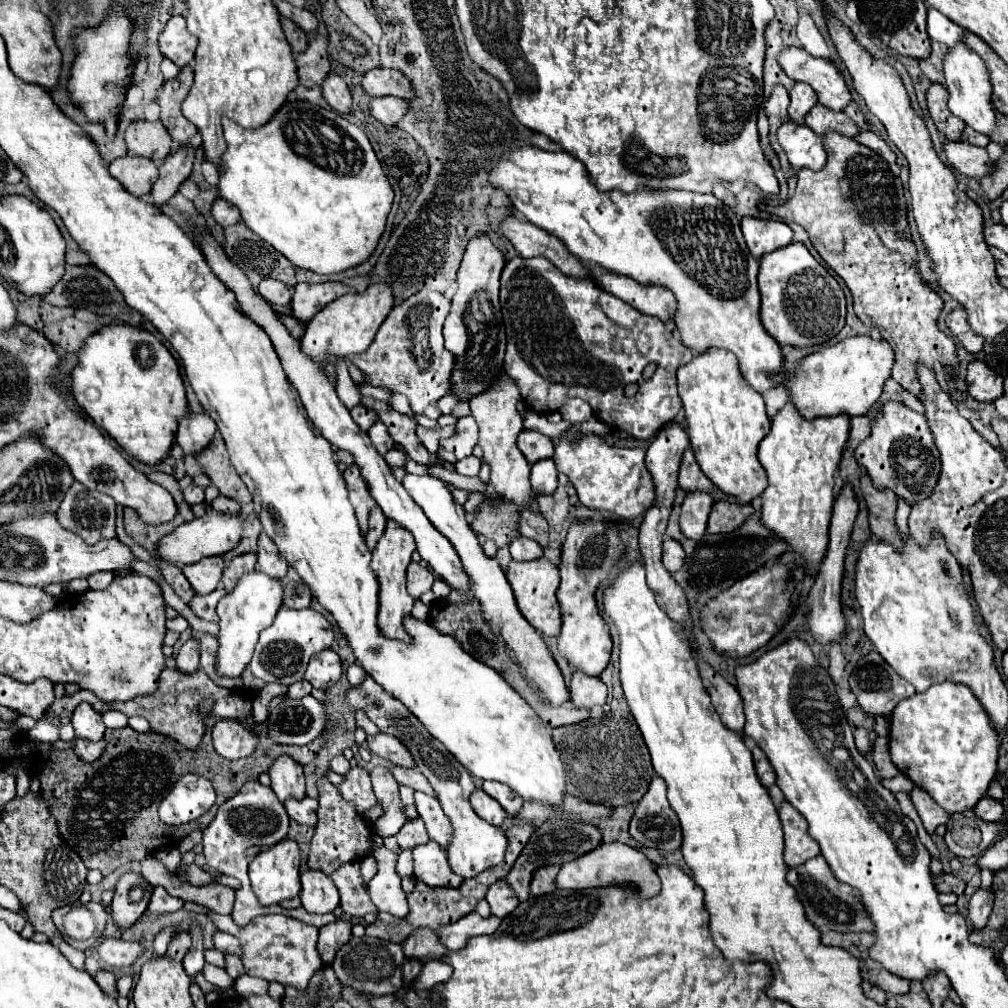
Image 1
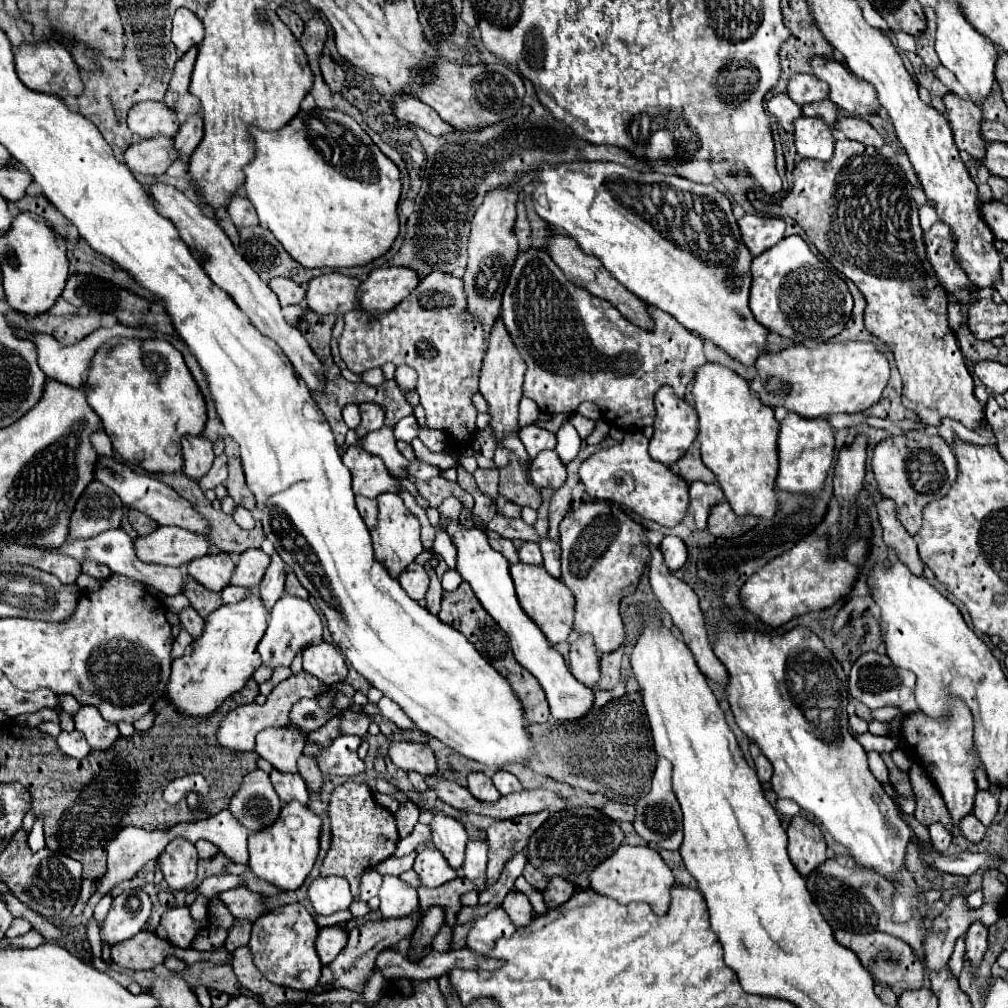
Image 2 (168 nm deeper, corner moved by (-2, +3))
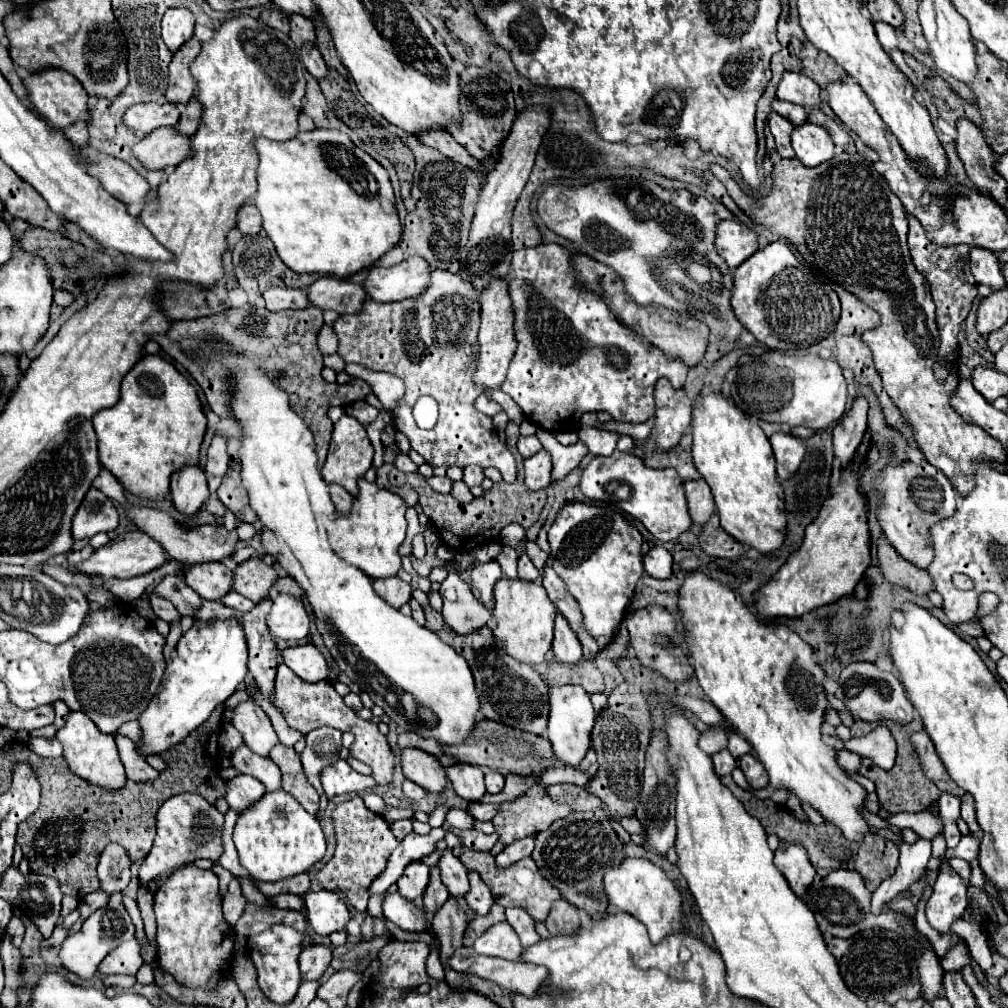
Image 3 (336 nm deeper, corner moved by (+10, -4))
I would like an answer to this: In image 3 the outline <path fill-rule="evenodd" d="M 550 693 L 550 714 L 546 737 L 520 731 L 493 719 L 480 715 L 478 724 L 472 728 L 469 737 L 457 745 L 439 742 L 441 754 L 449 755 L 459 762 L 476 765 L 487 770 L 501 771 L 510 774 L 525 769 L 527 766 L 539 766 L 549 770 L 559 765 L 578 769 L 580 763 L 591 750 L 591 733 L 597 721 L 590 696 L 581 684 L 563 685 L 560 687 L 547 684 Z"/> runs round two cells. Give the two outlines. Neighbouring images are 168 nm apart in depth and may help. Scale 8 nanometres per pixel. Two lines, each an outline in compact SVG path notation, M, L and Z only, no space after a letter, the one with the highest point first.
M547 684L550 693L550 714L546 738L551 741L552 752L560 765L578 769L580 763L591 750L591 733L597 721L590 696L581 684L563 685L560 687Z
M482 715L478 716L477 721L478 724L472 728L472 732L464 742L457 745L439 742L441 754L449 755L462 763L476 765L484 771L496 770L503 774L510 774L513 771L525 769L527 766L539 766L545 770L559 767L559 761L552 752L551 741L546 737L520 731L505 725L504 722L488 719Z

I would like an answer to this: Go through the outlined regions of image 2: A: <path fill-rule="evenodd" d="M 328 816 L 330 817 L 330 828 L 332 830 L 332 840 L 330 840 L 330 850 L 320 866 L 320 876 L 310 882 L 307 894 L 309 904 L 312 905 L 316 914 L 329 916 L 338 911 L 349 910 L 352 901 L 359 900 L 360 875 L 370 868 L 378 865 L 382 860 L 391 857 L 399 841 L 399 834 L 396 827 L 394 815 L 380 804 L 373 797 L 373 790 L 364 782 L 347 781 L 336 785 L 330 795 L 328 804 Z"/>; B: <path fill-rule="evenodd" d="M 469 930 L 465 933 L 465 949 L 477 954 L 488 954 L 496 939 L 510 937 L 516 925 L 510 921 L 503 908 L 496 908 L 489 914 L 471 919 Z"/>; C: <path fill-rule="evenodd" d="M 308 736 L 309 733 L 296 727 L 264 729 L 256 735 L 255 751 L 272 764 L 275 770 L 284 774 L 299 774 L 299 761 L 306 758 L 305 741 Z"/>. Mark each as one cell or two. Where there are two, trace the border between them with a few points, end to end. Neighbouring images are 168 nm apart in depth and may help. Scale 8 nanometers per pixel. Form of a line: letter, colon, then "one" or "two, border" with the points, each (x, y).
A: two, border (320, 875), (333, 874), (341, 876), (348, 883), (350, 892), (355, 899)
B: one
C: one

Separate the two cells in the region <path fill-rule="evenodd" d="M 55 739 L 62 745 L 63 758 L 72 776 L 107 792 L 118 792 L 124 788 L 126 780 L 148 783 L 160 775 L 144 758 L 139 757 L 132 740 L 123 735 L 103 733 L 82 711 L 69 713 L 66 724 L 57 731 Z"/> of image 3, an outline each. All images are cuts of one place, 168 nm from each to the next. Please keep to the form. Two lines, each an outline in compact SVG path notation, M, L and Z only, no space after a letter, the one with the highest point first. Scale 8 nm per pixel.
M71 711L64 727L57 731L55 739L62 745L63 758L72 776L79 777L89 785L95 785L96 788L102 788L107 792L118 792L124 788L127 777L115 734L103 733L82 711Z
M115 734L115 740L127 780L148 783L158 779L160 772L150 766L144 758L139 757L132 740L117 734Z

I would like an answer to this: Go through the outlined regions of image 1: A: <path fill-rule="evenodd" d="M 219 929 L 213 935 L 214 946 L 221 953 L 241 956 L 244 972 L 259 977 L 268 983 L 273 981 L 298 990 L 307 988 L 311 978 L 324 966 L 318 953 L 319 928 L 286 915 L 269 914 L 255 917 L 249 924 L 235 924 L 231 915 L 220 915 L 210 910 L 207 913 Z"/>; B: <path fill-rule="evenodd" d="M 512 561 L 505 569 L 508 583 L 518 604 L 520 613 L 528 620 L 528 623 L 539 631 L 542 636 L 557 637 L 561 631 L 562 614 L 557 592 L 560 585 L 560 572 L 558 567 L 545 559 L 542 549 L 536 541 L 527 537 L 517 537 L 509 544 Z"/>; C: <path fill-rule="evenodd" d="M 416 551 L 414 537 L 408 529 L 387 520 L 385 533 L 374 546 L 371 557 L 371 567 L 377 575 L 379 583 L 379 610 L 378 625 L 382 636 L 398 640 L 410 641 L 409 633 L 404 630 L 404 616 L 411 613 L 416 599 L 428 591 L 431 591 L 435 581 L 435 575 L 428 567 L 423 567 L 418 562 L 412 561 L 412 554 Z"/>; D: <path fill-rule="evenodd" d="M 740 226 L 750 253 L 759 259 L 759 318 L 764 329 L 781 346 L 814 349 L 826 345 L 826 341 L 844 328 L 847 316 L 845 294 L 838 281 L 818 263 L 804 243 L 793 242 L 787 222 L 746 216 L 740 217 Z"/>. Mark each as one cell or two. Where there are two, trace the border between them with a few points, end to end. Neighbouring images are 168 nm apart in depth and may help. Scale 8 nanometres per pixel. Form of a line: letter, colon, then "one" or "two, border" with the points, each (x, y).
A: two, border (219, 930), (229, 931), (238, 939), (241, 955)
B: two, border (542, 557), (523, 561), (512, 560)
C: two, border (412, 561), (406, 568), (406, 591), (415, 599)
D: two, border (792, 242), (766, 252), (759, 259)

